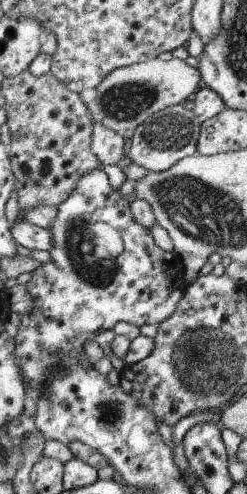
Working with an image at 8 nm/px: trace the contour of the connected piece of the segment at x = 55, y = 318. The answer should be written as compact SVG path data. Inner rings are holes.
M97 169L85 175L80 180L76 190L73 191L73 194L58 208L58 219L49 229L53 233L54 238L54 247L50 250L52 259L47 264L41 264L32 274L32 279L27 284L27 288L31 294L29 298L30 302L28 303L28 311L25 316L21 316L22 325L16 336L18 345L17 356L22 372L24 373L28 392L37 398L41 398L41 395L48 394L48 381L56 374L55 371L59 371L62 367L77 367L80 363L86 362L85 346L87 346L87 342L96 340L103 331L113 330L121 322L136 324L138 327L145 326L145 324L154 324L157 326L176 311L180 300L184 298L183 288L185 288L185 282L183 282L183 278L177 278L177 268L173 264L174 253L163 251L158 247L153 241L150 230L145 228L140 222L137 222L132 209L131 202L133 198L133 195L125 197L121 194L120 190L113 188L113 184L109 182L109 178L107 177L107 172L104 169Z

